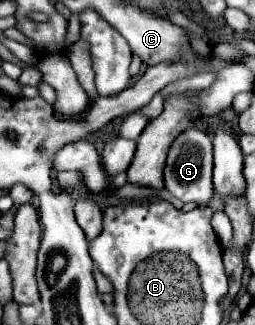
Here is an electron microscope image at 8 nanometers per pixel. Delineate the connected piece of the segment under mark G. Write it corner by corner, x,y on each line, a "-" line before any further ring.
189,127
183,131
169,149
165,165
165,189
183,203
207,205
213,195
213,143
205,131

